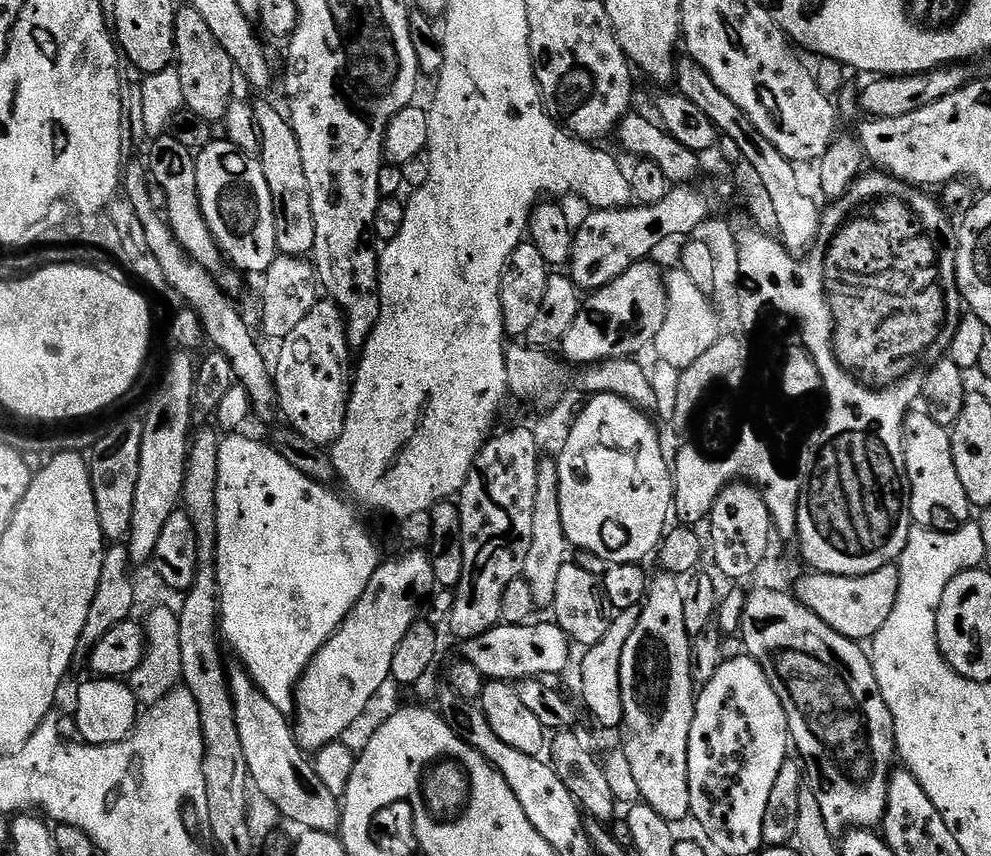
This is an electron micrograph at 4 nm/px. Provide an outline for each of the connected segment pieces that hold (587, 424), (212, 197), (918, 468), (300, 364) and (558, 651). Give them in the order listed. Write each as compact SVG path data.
M602 395L602 396L592 396L591 399L584 404L580 416L573 424L573 429L570 431L569 434L569 441L566 442L565 448L562 452L558 455L558 478L560 479L560 501L562 502L562 526L566 530L566 538L568 539L569 545L573 549L579 550L584 549L586 551L590 551L592 554L596 554L598 557L606 560L608 564L640 564L644 562L644 559L647 558L648 555L655 553L657 549L659 549L661 540L664 539L664 533L666 529L669 527L668 524L668 516L670 520L670 513L673 511L674 508L674 472L673 469L668 465L666 459L663 457L662 446L660 445L660 435L661 433L656 430L655 426L651 424L650 421L647 420L645 413L641 411L641 409L636 408L630 402L626 402L622 398L618 398L617 396L610 396L610 395Z
M226 138L213 139L195 153L196 177L198 178L198 194L200 209L216 245L220 247L223 259L228 260L237 273L256 272L262 274L277 258L276 231L274 230L274 202L270 198L270 186L266 186L266 174L262 174L262 166L255 156L242 154Z
M909 411L904 417L904 461L908 471L908 507L913 525L938 532L954 532L973 519L974 509L968 503L966 490L954 470L952 433L938 426L927 411Z
M331 298L321 299L320 303L290 330L290 334L279 345L280 357L274 362L274 381L276 385L276 404L279 415L285 416L287 427L292 428L306 442L314 442L321 446L331 446L342 434L346 426L350 385L354 379L354 352L348 346L344 315Z
M553 621L534 625L496 625L486 634L463 641L459 645L461 659L474 666L490 682L521 682L526 679L550 678L548 676L564 671L570 660L571 640Z

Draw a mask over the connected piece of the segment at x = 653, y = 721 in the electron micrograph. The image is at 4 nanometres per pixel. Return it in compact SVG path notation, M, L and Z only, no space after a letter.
M659 575L651 577L648 598L640 608L634 634L626 638L626 650L622 650L622 751L634 770L641 801L671 822L690 815L688 739L694 722L697 693L690 670L693 637L686 632L678 582L674 576Z

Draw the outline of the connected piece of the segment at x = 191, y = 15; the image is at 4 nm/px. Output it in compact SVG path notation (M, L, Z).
M183 5L175 18L176 67L182 83L185 107L192 116L211 124L223 121L234 99L236 69L228 52L220 45L202 15L193 7Z

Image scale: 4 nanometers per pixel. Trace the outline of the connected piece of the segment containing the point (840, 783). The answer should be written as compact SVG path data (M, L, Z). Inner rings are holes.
M760 588L749 591L745 602L745 610L741 616L738 635L744 640L745 653L756 660L758 666L762 666L770 686L774 686L774 694L778 694L778 698L782 702L782 710L786 710L788 734L795 751L796 748L800 751L801 757L799 756L799 759L806 769L807 783L818 798L818 806L822 806L822 818L826 822L826 830L830 830L834 834L844 834L849 830L875 829L884 819L884 811L887 809L888 777L894 771L892 759L895 761L898 753L896 750L896 735L894 734L894 718L890 714L890 706L886 706L886 702L882 698L878 678L874 678L869 653L865 649L863 652L860 649L863 647L857 641L846 638L842 634L838 634L838 630L826 626L826 622L822 622L822 618L818 618L818 614L811 612L807 606L796 599L795 595L789 594L787 591L774 593L772 590Z

